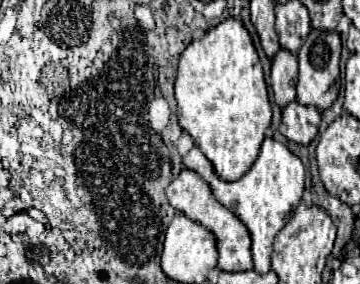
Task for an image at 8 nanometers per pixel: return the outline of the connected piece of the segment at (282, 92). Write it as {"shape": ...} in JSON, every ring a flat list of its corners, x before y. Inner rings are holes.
{"shape":[[281,48,271,60,271,88,275,102,281,108,295,100,295,82,297,82,297,56]]}

